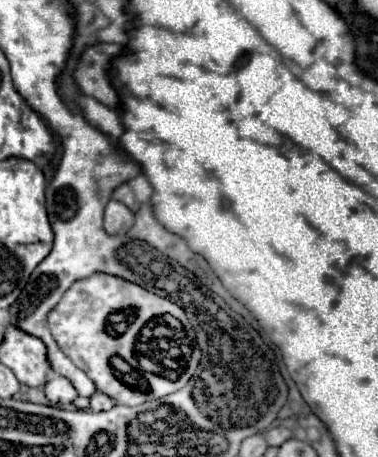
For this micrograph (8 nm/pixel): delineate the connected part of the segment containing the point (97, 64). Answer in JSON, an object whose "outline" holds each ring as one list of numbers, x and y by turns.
{"outline":[[95,43,83,51,73,73,73,79,83,95,95,97,111,109,119,107,119,97,109,83,107,71,111,67,111,57,119,55,121,51,123,47,117,43]]}

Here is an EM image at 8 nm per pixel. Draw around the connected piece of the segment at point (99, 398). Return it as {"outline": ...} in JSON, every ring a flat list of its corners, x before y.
{"outline":[[93,393,93,395,89,397,89,401,91,401,91,405,89,405,91,411,107,411,107,409,111,409,111,407,115,405,113,399,109,399,109,397,103,395,103,393]]}

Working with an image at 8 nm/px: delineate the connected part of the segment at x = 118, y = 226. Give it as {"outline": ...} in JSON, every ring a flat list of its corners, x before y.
{"outline":[[111,199,105,207,105,231,115,235,119,231,125,231,131,225,133,225,131,209,127,205,123,205,121,201]]}

